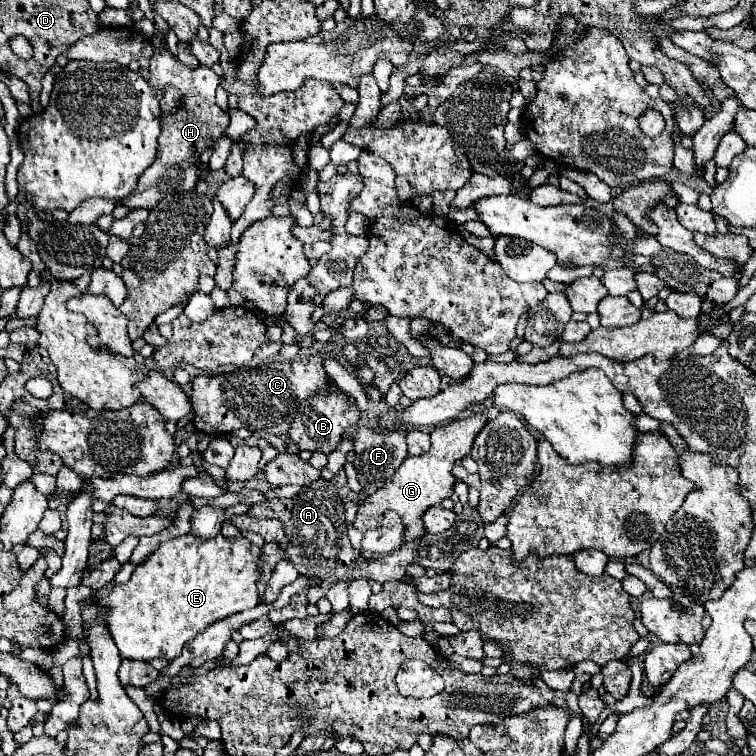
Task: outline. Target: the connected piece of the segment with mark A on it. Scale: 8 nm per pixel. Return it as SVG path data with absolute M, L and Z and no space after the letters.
M320 477L314 483L302 487L302 491L290 499L270 499L252 505L248 511L250 517L282 521L284 533L290 539L286 549L276 543L264 543L262 573L272 573L280 559L288 559L296 571L308 579L322 579L328 583L342 581L352 563L360 557L348 539L348 523L344 517L344 501L352 499L352 495L356 499L356 493L352 493L348 487L346 477L334 477L330 481Z

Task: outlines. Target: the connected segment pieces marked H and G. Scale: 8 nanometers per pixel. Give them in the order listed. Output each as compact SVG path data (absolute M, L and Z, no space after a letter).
M162 37L160 49L154 51L148 69L150 69L150 81L148 81L150 87L160 89L160 91L166 91L166 87L176 87L182 93L180 107L174 113L168 113L160 119L162 133L158 137L158 153L156 153L154 163L138 179L138 187L136 187L134 195L122 199L126 207L150 211L166 195L190 191L196 187L200 155L204 153L204 149L212 147L224 135L224 131L230 123L230 117L214 101L214 91L220 83L220 77L204 65L198 65L192 69L192 67L186 67L180 61L176 61L164 43L164 37Z
M476 413L472 417L454 421L446 427L436 427L430 437L432 437L432 447L426 455L420 457L406 457L404 463L398 467L398 471L394 473L392 479L386 481L386 485L382 489L378 489L374 495L366 497L364 503L358 507L358 515L354 519L354 527L356 529L376 529L382 519L384 519L384 511L394 511L400 515L402 525L404 525L404 539L402 543L408 541L416 541L420 539L426 529L422 523L422 515L434 507L440 505L442 499L450 497L454 493L454 475L452 475L452 467L458 459L470 455L470 447L474 441L474 435L478 435L478 431L486 425L486 417L484 413Z

